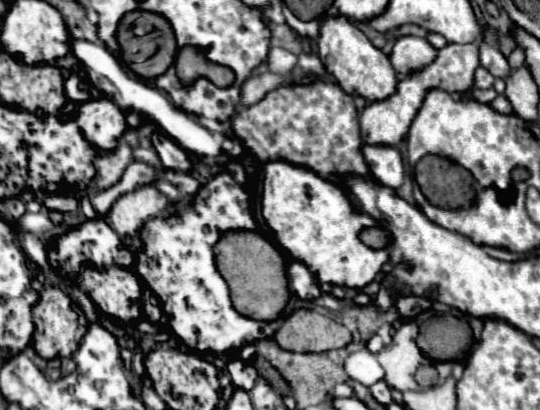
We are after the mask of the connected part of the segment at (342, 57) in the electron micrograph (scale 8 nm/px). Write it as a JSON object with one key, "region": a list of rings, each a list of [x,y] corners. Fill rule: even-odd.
{"region":[[[326,17],[320,25],[318,35],[318,55],[324,67],[336,77],[338,85],[352,97],[360,95],[366,101],[382,101],[396,91],[398,79],[390,59],[376,49],[368,37],[346,17]]]}

